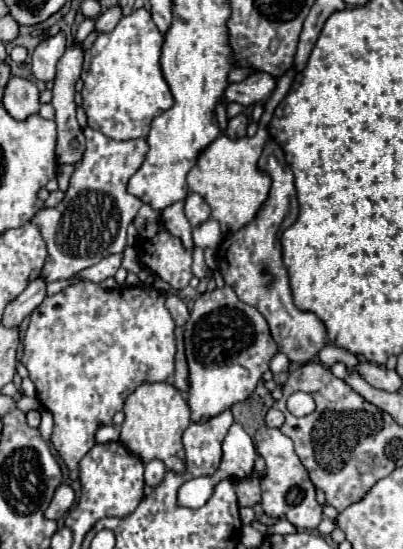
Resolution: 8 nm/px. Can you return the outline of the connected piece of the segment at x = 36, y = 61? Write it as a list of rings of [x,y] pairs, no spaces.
[[[59,31],[53,37],[43,39],[33,51],[31,71],[33,71],[35,79],[39,79],[39,81],[55,79],[55,67],[57,67],[57,61],[61,59],[61,55],[65,53],[65,49],[67,49],[67,41],[65,41],[63,31]]]

